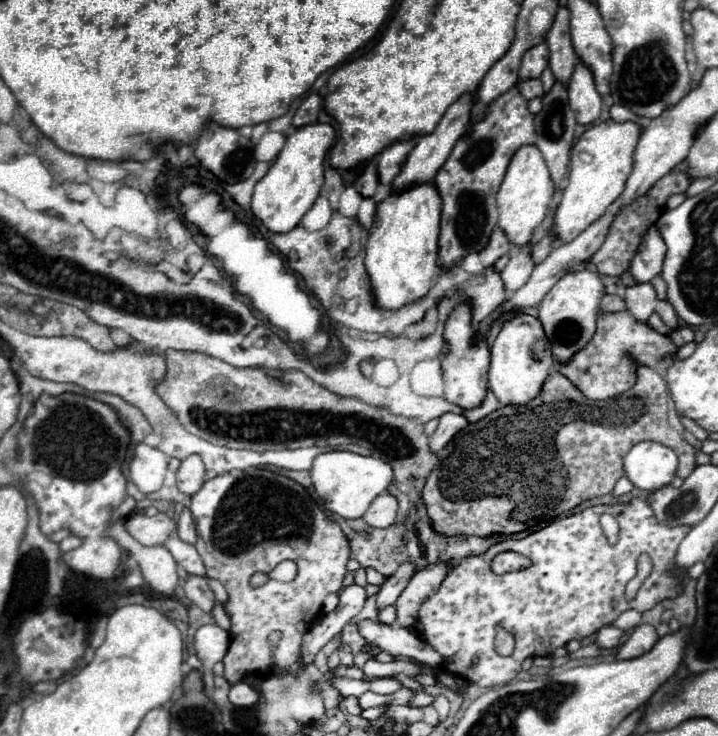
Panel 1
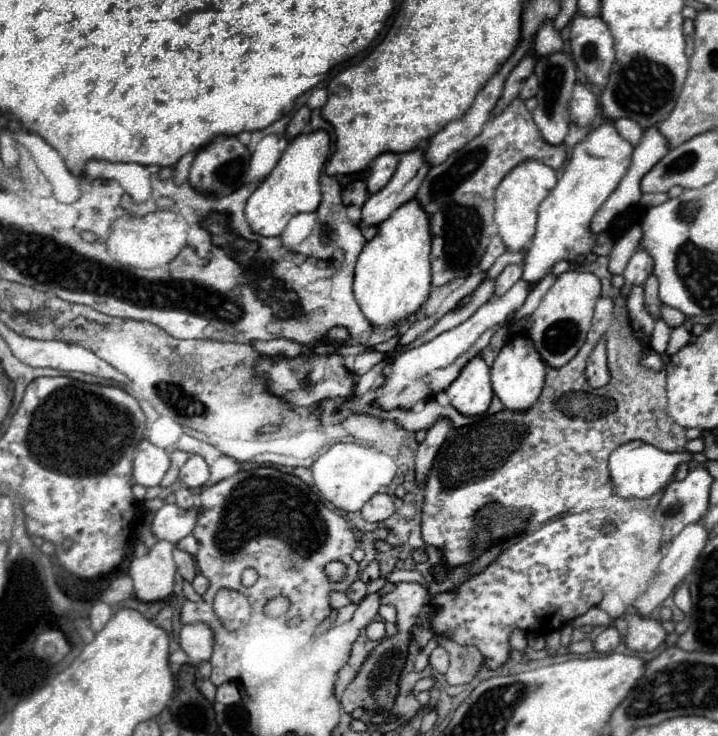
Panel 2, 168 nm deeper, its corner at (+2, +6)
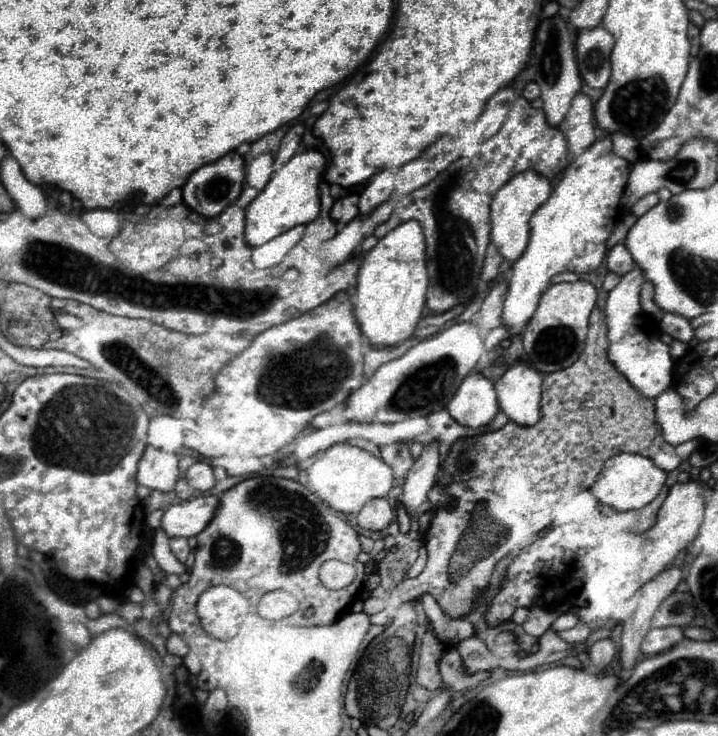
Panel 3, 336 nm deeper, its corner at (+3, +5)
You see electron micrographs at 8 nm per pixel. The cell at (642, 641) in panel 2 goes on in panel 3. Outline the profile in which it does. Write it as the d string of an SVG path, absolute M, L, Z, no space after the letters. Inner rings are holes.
M665 627L665 629L651 629L643 643L641 651L645 655L655 655L671 649L671 645L677 645L683 639L683 629L681 627Z

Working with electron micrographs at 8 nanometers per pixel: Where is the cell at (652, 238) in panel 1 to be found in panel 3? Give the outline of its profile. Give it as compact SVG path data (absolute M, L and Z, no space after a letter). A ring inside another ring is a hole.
M635 267L633 271L625 273L619 285L609 291L605 303L605 317L607 317L607 359L615 365L615 369L631 383L633 389L639 391L643 397L657 397L673 385L673 359L669 355L669 345L665 345L658 337L645 334L639 327L639 289L643 283L643 271Z

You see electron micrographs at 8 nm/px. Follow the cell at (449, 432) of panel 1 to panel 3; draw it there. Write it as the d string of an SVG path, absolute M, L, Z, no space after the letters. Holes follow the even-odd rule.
M431 443L429 447L423 447L421 457L413 463L411 471L405 477L403 483L403 497L401 503L409 509L415 509L427 501L429 489L437 483L439 475L439 443Z

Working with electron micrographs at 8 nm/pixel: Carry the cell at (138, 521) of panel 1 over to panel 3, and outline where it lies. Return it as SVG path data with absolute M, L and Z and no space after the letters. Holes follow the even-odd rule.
M201 495L171 505L161 519L161 527L169 537L195 537L209 525L217 505L217 495Z

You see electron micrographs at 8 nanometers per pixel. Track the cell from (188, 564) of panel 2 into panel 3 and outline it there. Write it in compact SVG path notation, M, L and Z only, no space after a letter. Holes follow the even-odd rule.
M173 537L173 539L171 539L171 551L175 553L175 557L177 557L181 563L185 563L185 559L187 559L187 555L189 555L191 549L189 549L185 537Z

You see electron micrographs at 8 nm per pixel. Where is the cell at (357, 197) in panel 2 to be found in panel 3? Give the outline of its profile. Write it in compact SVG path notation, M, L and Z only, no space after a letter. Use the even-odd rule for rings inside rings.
M345 195L341 199L335 201L333 209L331 209L331 219L339 225L345 225L349 221L353 221L359 215L359 207L357 207L359 197L357 195Z

